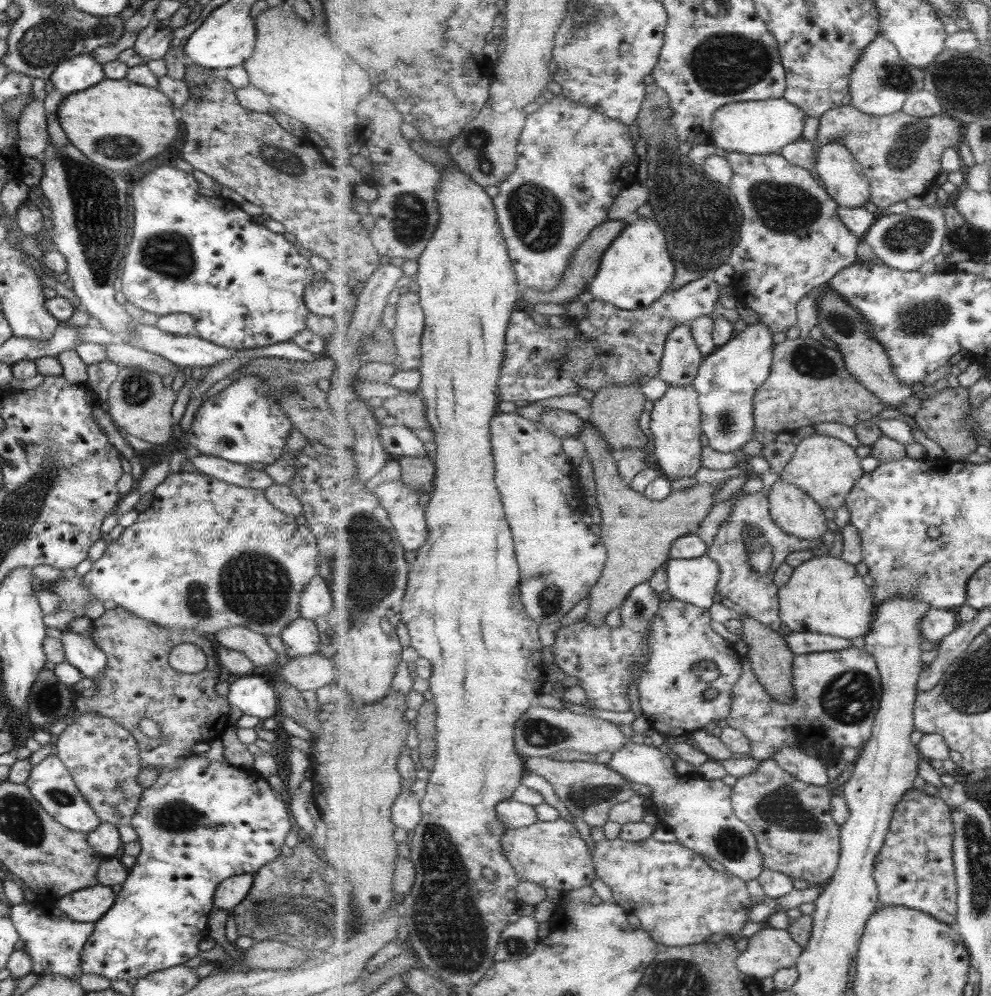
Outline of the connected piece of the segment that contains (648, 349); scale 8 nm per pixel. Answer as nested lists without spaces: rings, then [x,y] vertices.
[[[708,276],[690,282],[679,290],[669,290],[653,305],[637,310],[623,310],[610,302],[593,298],[588,302],[589,314],[579,321],[570,317],[571,325],[562,331],[536,324],[528,309],[515,309],[506,334],[506,357],[498,382],[498,394],[503,401],[517,402],[521,399],[537,402],[556,396],[578,395],[581,392],[579,388],[586,388],[596,394],[607,385],[643,384],[647,379],[659,376],[666,339],[670,332],[676,326],[687,325],[697,318],[713,314],[719,294],[719,284]]]

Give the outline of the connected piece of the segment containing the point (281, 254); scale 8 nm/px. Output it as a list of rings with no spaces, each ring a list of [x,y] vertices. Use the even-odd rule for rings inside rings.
[[[161,166],[155,168],[151,174],[143,176],[131,192],[131,206],[133,206],[133,228],[131,228],[131,242],[126,247],[122,257],[120,291],[126,298],[126,306],[135,314],[151,312],[161,315],[173,313],[190,314],[193,317],[195,326],[194,334],[203,340],[225,348],[252,349],[269,346],[278,342],[289,341],[295,332],[306,328],[304,323],[305,308],[302,296],[306,284],[314,281],[318,275],[311,269],[308,257],[297,244],[290,243],[281,234],[273,234],[262,224],[253,221],[240,206],[231,201],[221,198],[208,198],[198,194],[199,186],[193,180],[192,174],[187,174],[177,168]]]

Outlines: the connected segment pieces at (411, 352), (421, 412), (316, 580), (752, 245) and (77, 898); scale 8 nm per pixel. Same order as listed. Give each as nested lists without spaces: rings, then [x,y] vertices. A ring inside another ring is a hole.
[[[408,291],[396,307],[393,336],[398,355],[394,365],[399,371],[420,370],[422,365],[422,336],[426,332],[426,314],[420,294]]]
[[[401,393],[398,397],[383,401],[383,407],[388,415],[399,420],[399,424],[415,428],[432,430],[427,419],[427,407],[423,397],[418,394]]]
[[[315,575],[302,590],[299,602],[299,617],[307,621],[327,615],[333,610],[333,601],[325,581]]]
[[[729,151],[725,158],[727,158],[727,161],[731,164],[734,173],[728,187],[731,193],[736,197],[743,214],[741,240],[733,249],[731,257],[728,259],[728,264],[731,265],[734,270],[731,279],[733,297],[736,299],[736,302],[743,304],[742,308],[749,308],[756,312],[760,322],[764,322],[767,326],[770,326],[770,329],[773,330],[775,334],[779,334],[779,332],[785,333],[789,328],[798,325],[798,304],[807,293],[818,289],[820,286],[827,285],[831,279],[837,277],[839,273],[842,273],[843,270],[858,261],[857,246],[859,246],[859,242],[862,242],[863,237],[855,234],[854,231],[842,221],[838,215],[840,205],[826,192],[823,184],[815,180],[809,170],[801,166],[795,166],[794,163],[787,161],[782,154],[743,154]]]
[[[97,884],[53,900],[53,906],[73,922],[95,922],[105,914],[116,898],[111,888]]]

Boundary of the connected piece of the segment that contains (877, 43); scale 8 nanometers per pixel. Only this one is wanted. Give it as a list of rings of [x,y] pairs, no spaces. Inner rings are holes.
[[[883,33],[863,51],[863,56],[855,65],[851,75],[850,91],[852,94],[851,105],[858,107],[865,114],[885,116],[903,110],[906,100],[918,90],[924,89],[926,71],[918,66],[913,66],[903,58],[898,47]]]

